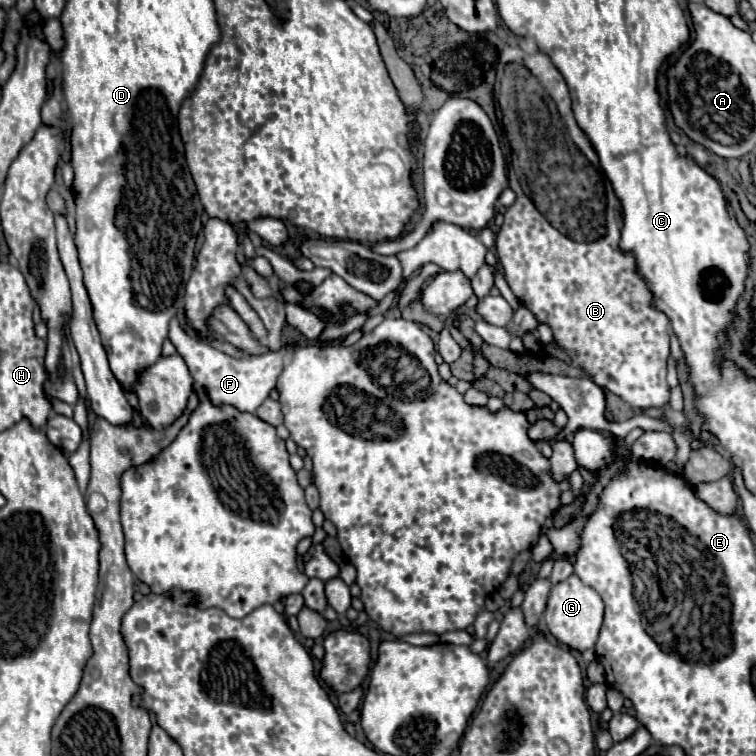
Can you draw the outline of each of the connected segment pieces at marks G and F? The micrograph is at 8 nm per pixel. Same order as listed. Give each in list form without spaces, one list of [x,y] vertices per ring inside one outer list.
[[[573,573],[571,577],[567,577],[565,581],[561,581],[559,585],[553,587],[543,617],[545,617],[545,623],[551,631],[551,635],[559,643],[583,653],[587,649],[593,649],[595,643],[597,643],[599,629],[601,629],[601,623],[603,623],[603,609],[605,609],[605,605],[601,601],[599,593],[595,589],[591,589],[589,585],[585,585]]]
[[[177,317],[171,319],[169,341],[175,345],[177,353],[185,359],[195,383],[207,393],[213,405],[233,405],[235,409],[247,411],[247,413],[255,413],[257,407],[269,397],[271,389],[277,385],[277,377],[283,371],[283,359],[289,353],[289,347],[283,347],[281,351],[271,351],[259,357],[235,359],[211,347],[209,343],[187,335]]]

